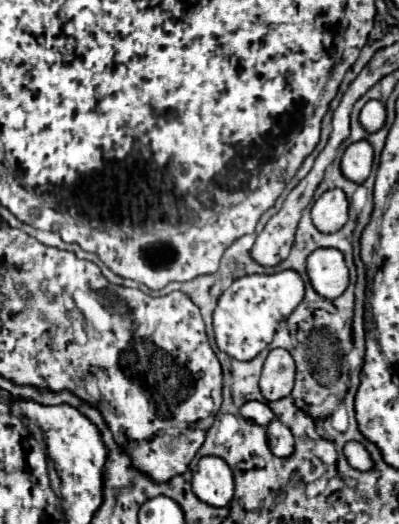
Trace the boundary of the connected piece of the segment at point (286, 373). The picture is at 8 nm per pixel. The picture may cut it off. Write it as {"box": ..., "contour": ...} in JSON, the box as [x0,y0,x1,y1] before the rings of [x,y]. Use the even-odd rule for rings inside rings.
{"box":[260,348,296,400],"contour":[[[282,348],[270,350],[260,378],[262,396],[266,400],[286,398],[294,386],[294,370],[296,370],[294,360],[288,350],[282,350]]]}

